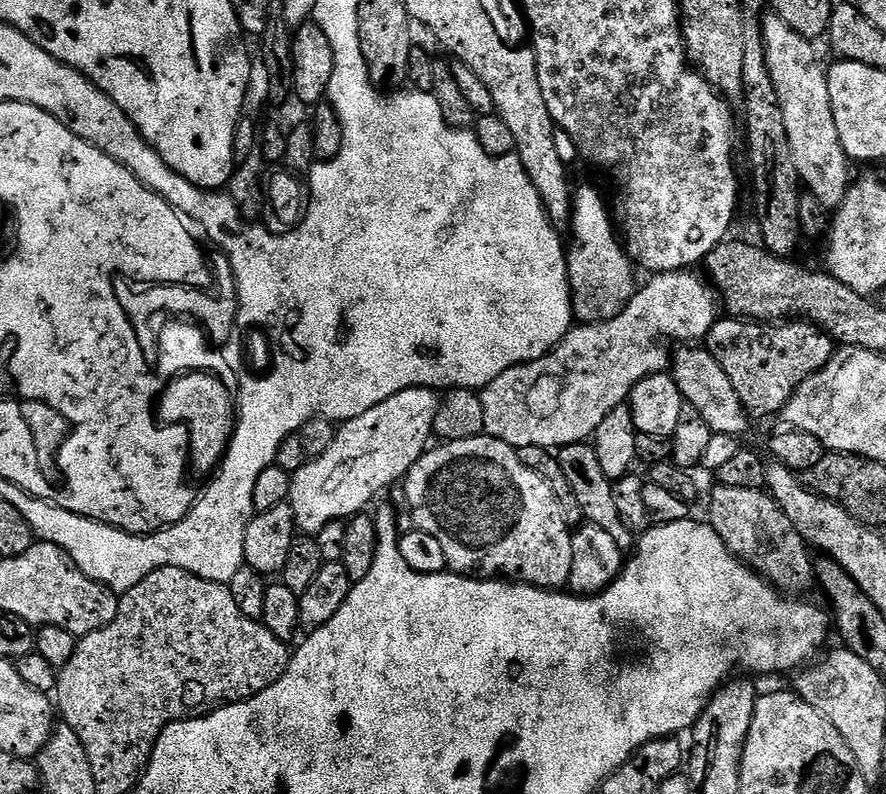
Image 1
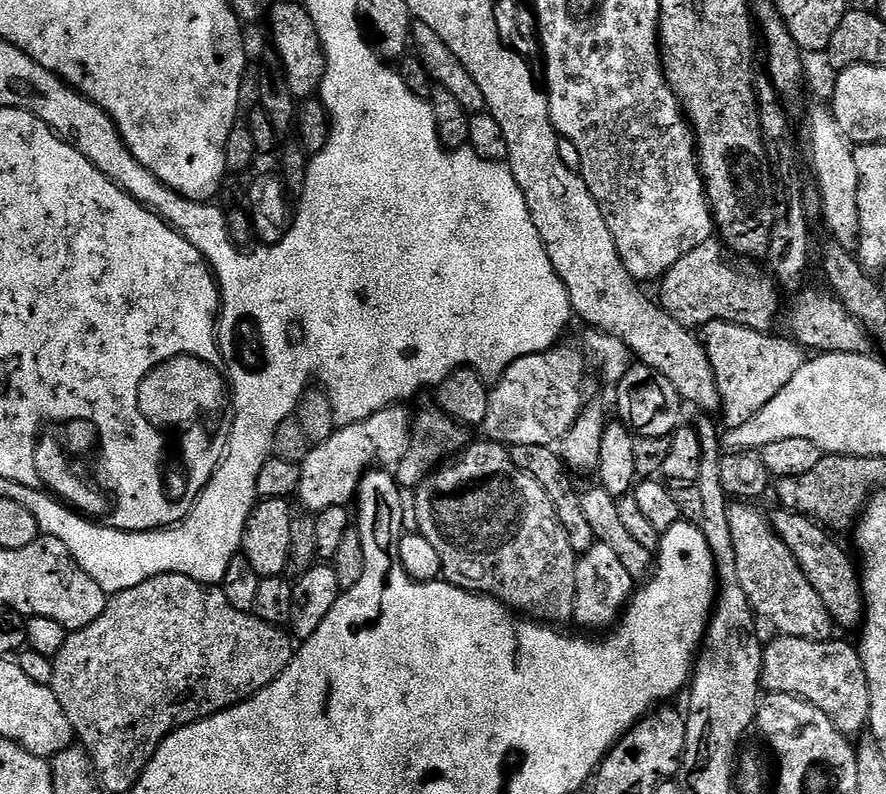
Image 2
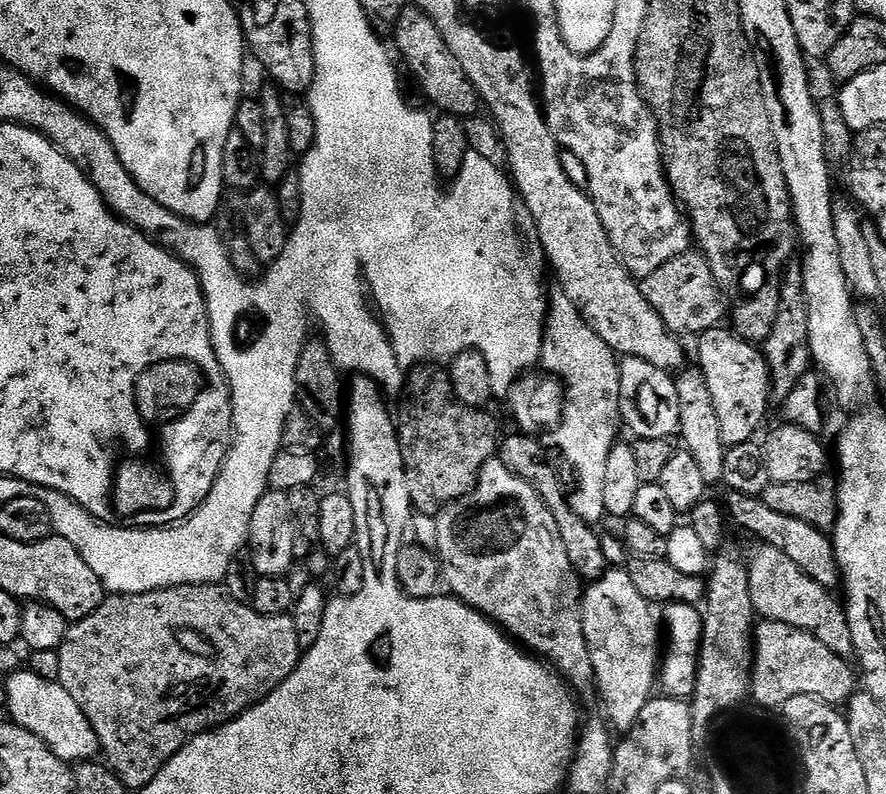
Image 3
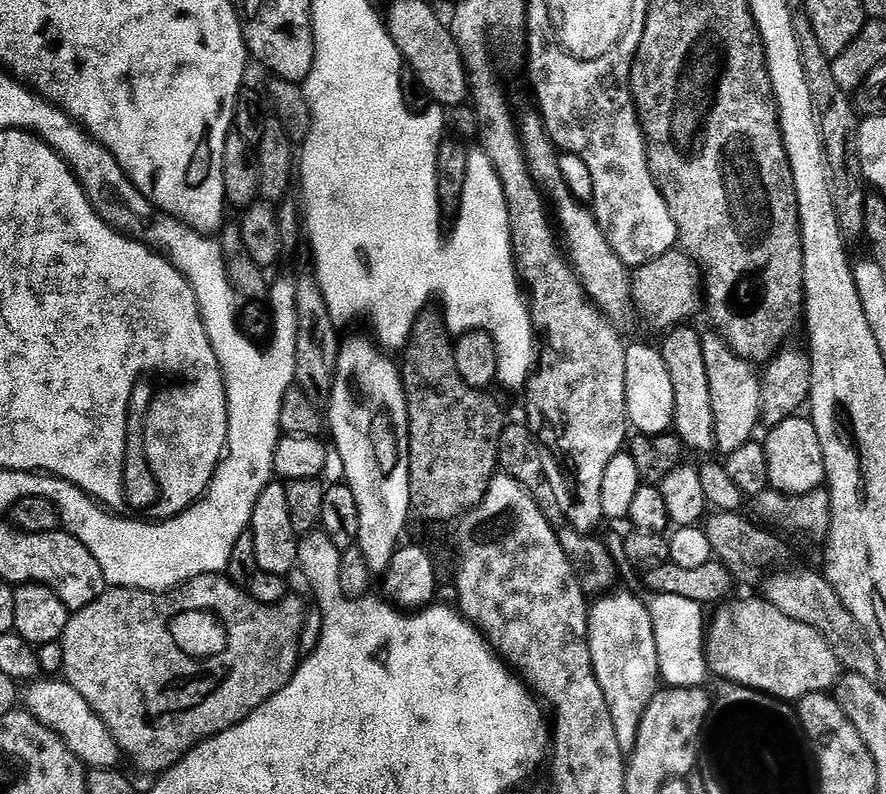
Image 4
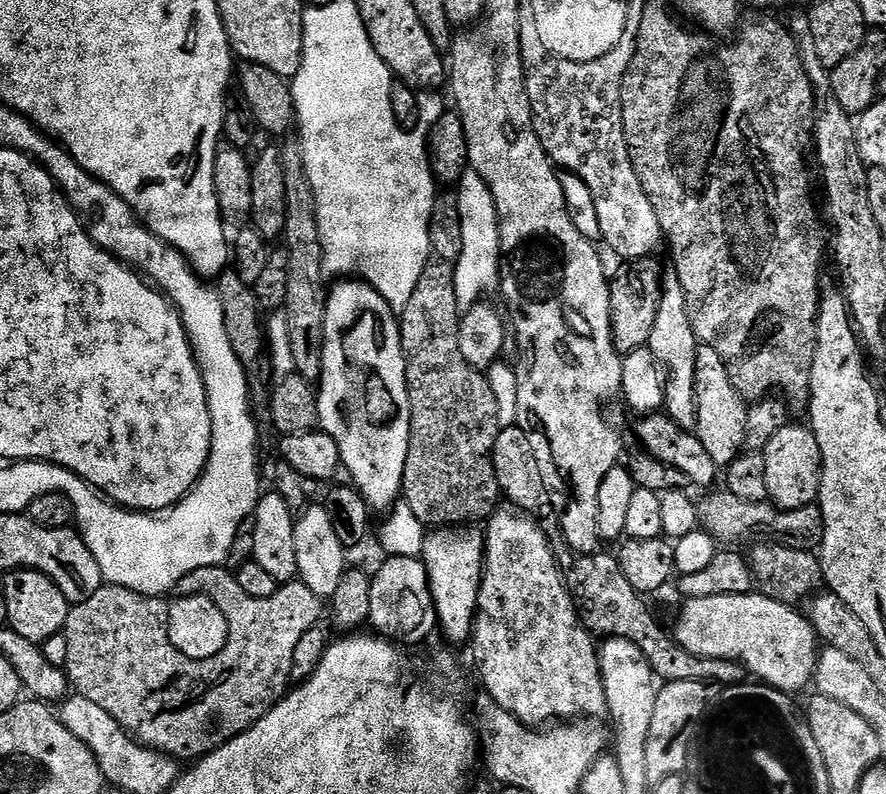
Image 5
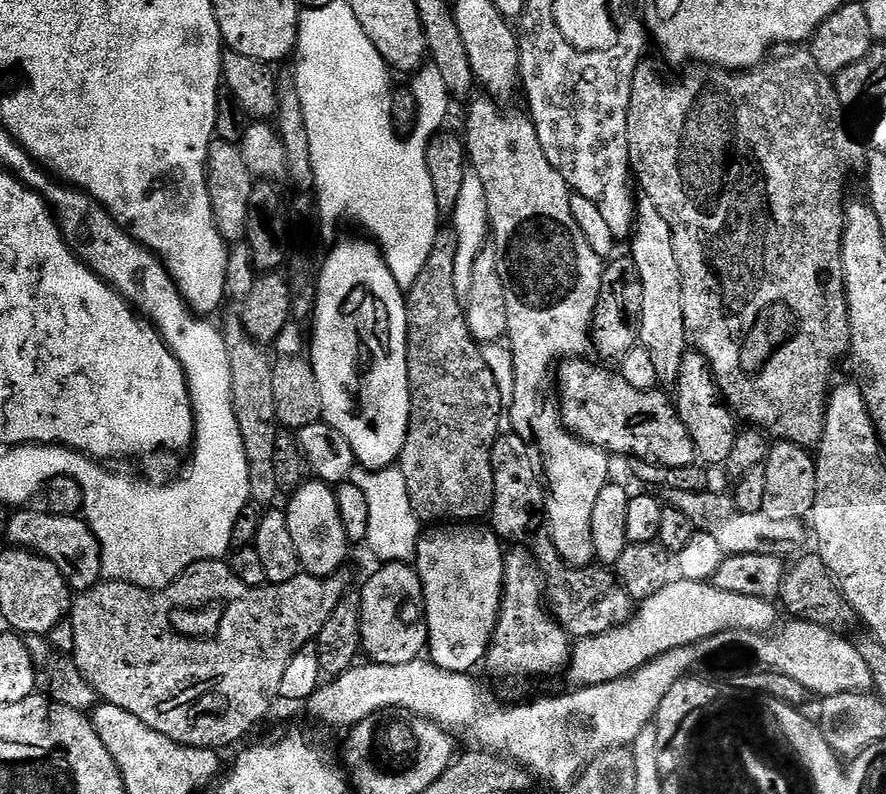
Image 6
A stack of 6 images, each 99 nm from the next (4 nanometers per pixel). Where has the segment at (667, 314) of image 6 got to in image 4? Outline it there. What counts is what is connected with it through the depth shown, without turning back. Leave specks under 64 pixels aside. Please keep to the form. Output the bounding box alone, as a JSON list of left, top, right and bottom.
[659,326,716,452]

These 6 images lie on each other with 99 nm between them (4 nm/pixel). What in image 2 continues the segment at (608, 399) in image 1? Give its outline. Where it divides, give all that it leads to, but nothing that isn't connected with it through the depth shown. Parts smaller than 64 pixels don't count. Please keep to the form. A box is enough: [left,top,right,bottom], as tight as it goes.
[482,330,634,448]

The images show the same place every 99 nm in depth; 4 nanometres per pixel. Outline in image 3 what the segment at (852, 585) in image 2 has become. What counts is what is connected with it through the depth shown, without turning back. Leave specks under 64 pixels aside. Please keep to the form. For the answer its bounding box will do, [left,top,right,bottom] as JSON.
[726,492,841,590]

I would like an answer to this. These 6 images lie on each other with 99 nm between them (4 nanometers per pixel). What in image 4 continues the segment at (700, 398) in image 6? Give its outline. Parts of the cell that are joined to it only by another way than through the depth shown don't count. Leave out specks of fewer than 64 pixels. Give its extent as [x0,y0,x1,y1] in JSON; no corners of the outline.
[701,334,761,458]

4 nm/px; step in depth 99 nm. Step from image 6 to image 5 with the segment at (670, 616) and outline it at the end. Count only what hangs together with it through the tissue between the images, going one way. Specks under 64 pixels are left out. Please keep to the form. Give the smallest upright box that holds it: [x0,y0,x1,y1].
[674,594,818,694]

